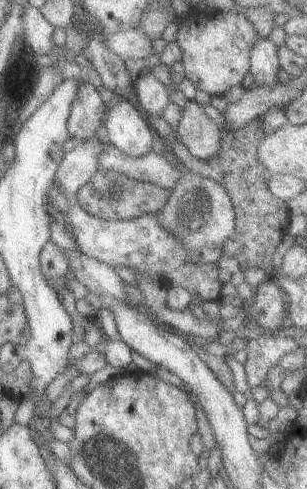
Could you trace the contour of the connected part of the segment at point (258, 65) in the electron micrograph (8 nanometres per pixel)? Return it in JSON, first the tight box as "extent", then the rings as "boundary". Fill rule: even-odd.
{"extent":[250,38,280,87],"boundary":[[[259,38],[251,48],[250,72],[255,79],[255,86],[273,87],[278,81],[280,70],[278,47],[269,40]]]}

